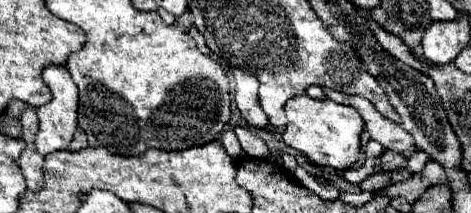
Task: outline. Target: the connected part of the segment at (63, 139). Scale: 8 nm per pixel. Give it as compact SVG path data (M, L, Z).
M47 66L43 70L43 80L51 90L51 102L45 106L37 108L37 116L39 116L39 130L35 136L35 148L39 154L49 154L55 150L65 150L67 144L71 142L75 128L77 128L77 86L69 74L69 70L65 66Z

